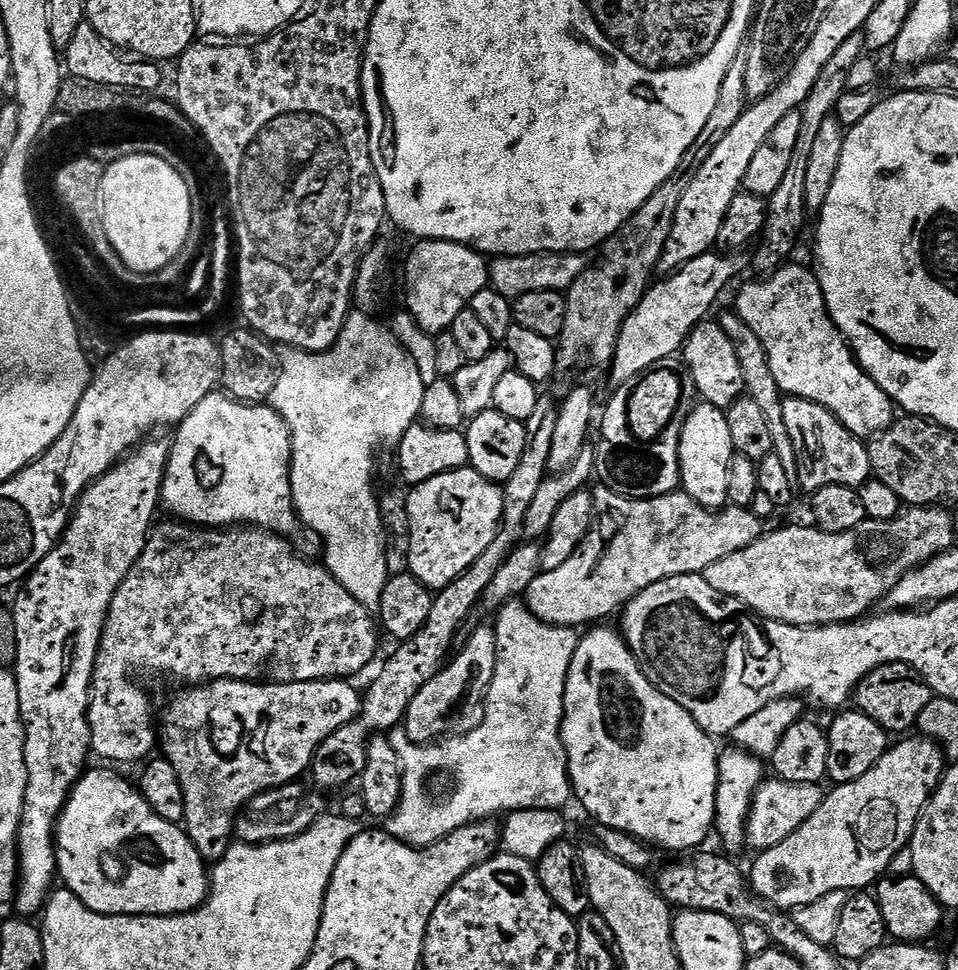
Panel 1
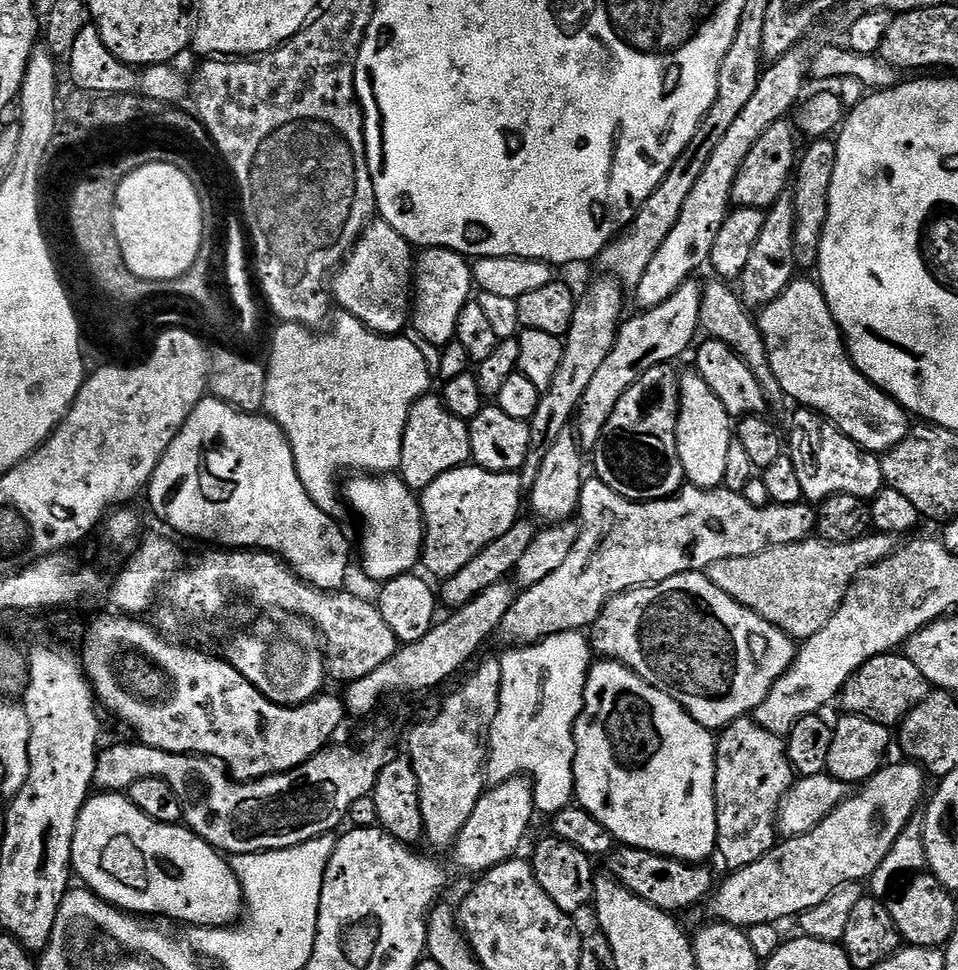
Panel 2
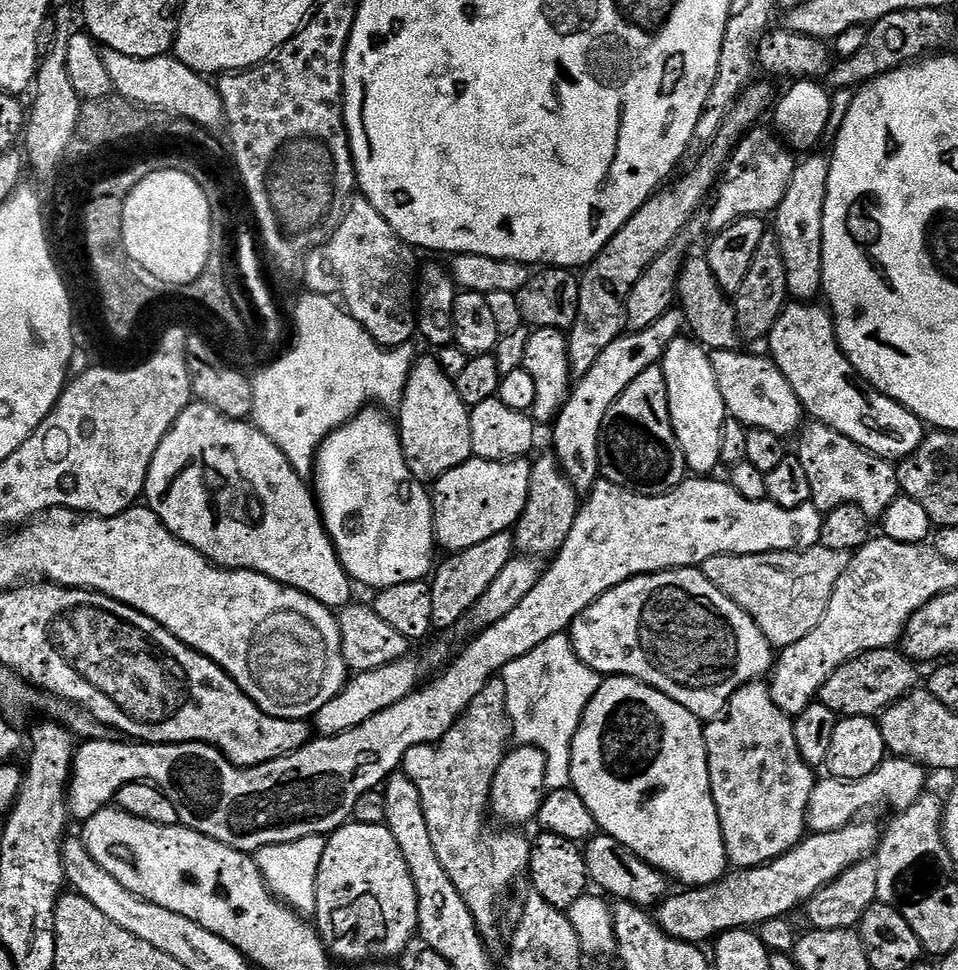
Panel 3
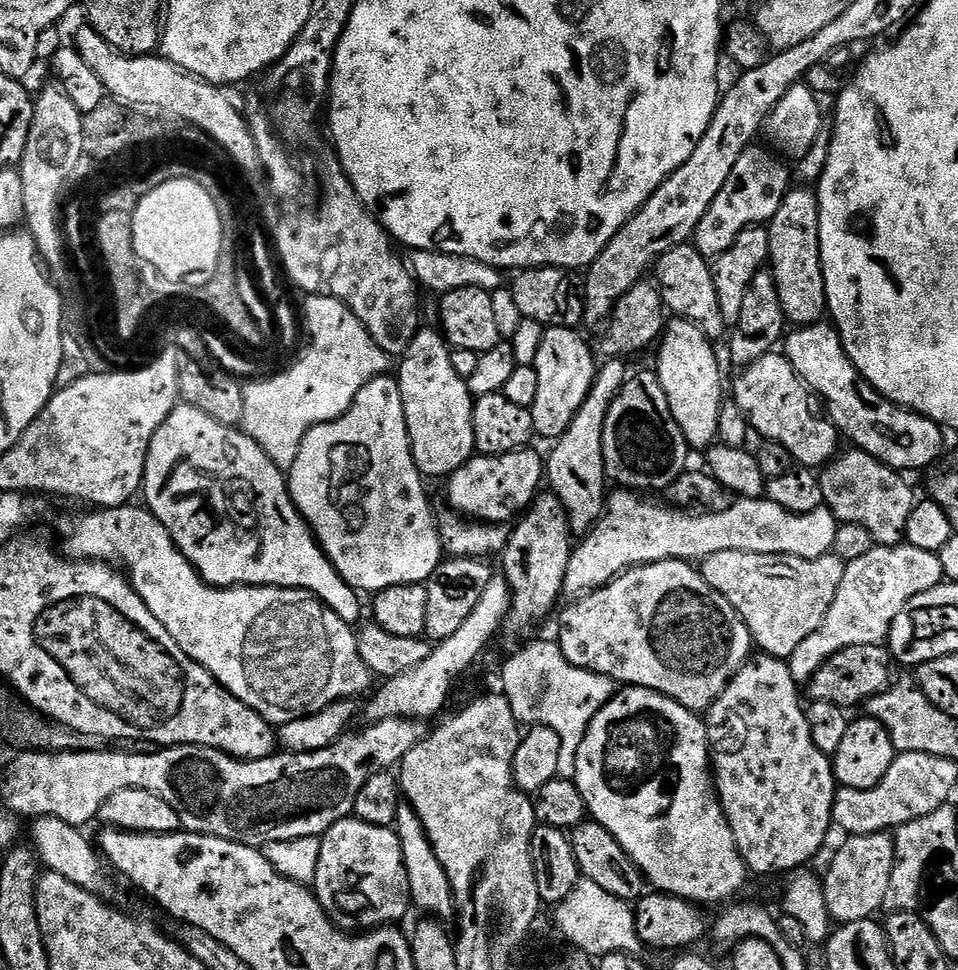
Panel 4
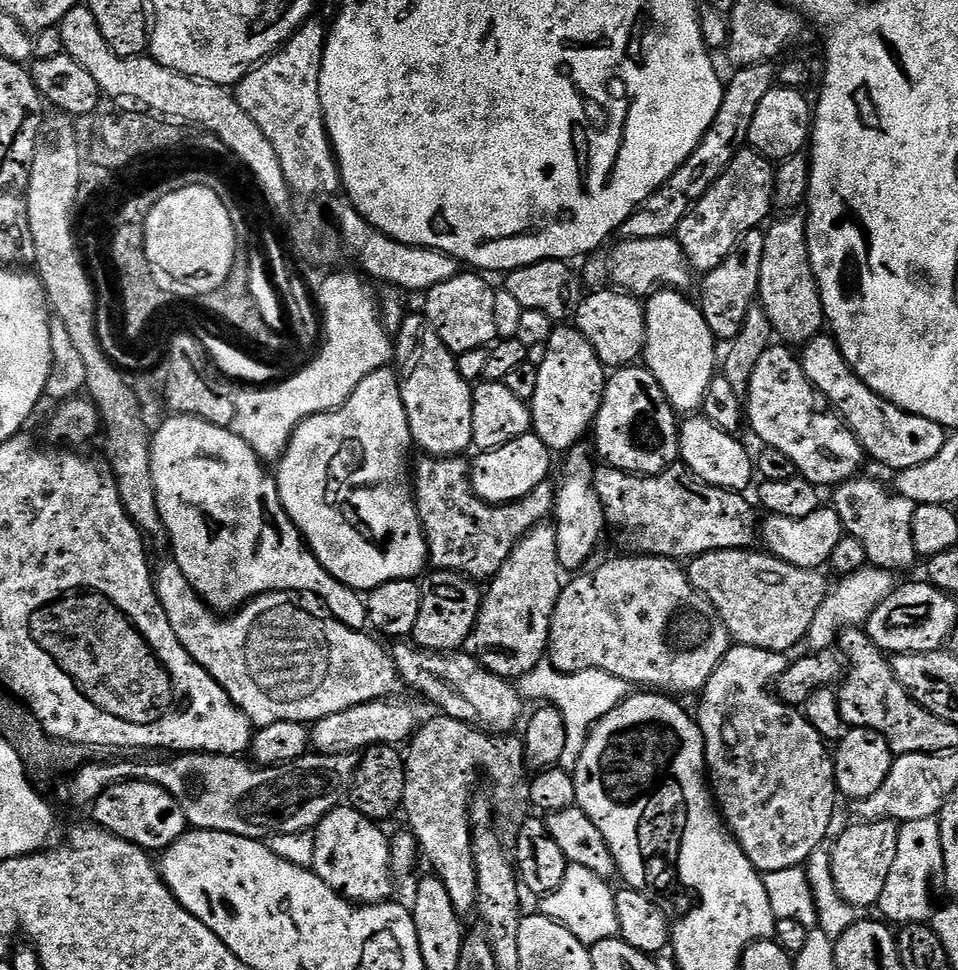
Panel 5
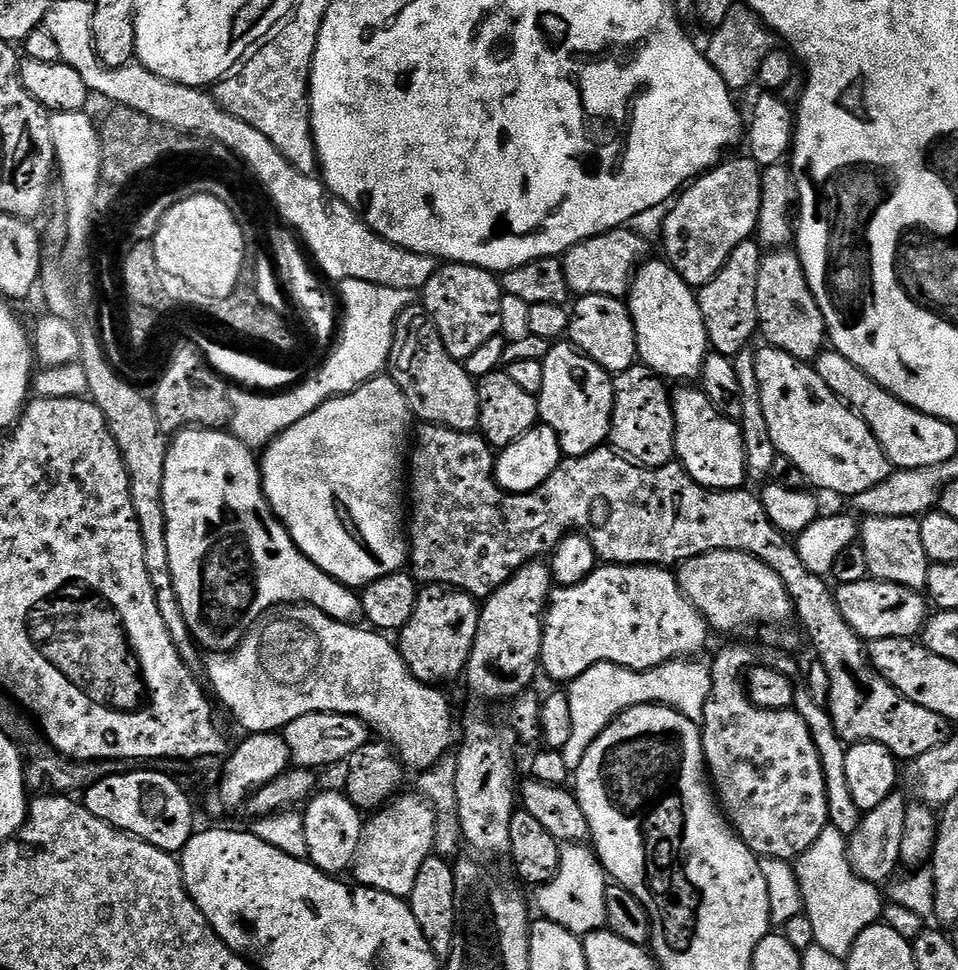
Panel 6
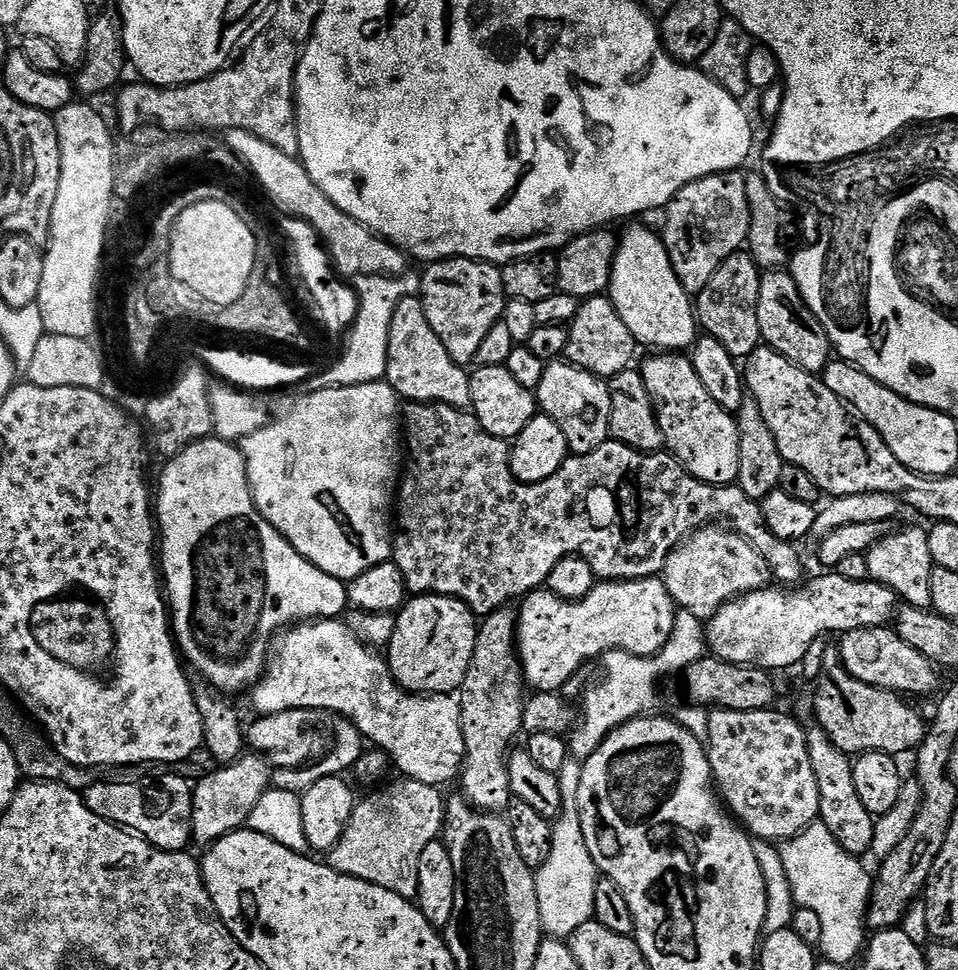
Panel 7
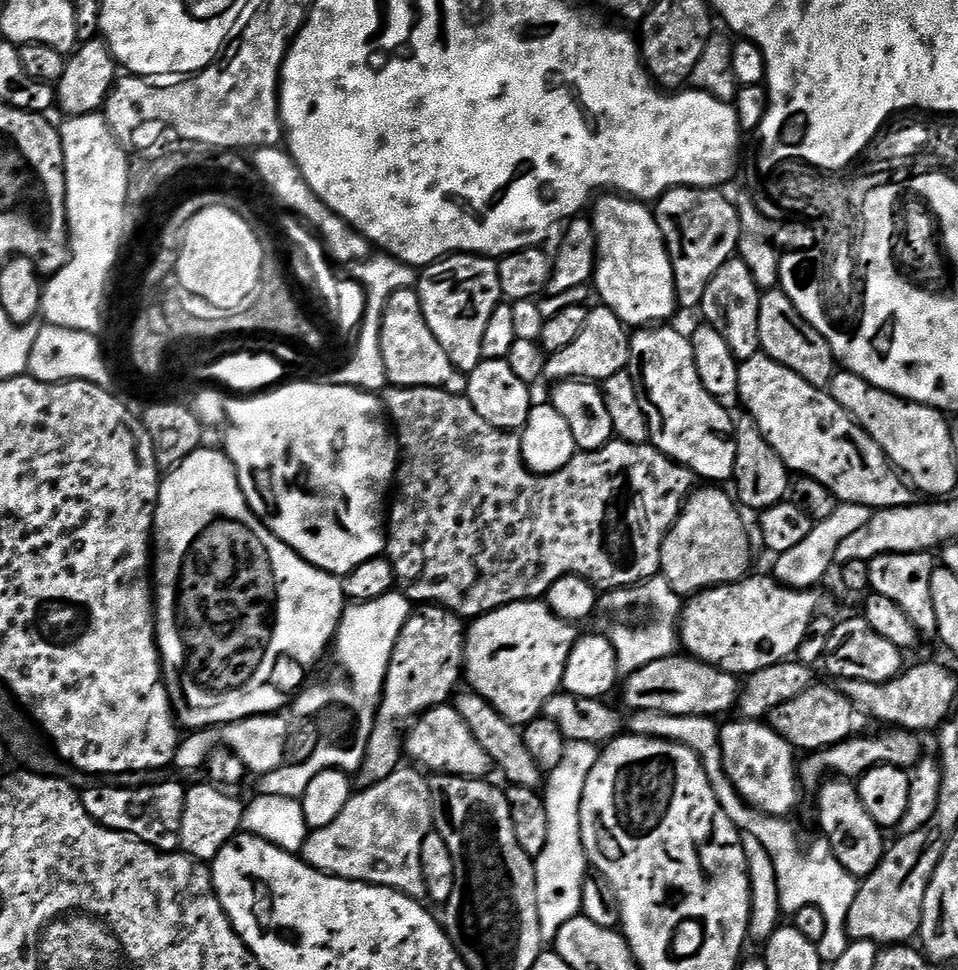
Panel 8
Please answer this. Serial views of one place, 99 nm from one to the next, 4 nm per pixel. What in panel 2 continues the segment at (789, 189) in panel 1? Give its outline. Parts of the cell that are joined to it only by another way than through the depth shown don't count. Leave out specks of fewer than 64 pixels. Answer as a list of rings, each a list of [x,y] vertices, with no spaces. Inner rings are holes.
[[[785,194],[778,197],[764,213],[762,231],[758,243],[754,245],[754,251],[742,270],[738,281],[739,299],[750,310],[759,310],[766,307],[782,290],[791,286],[792,281],[797,279],[798,265],[796,251],[794,250],[794,226],[796,225],[796,211],[791,195]]]

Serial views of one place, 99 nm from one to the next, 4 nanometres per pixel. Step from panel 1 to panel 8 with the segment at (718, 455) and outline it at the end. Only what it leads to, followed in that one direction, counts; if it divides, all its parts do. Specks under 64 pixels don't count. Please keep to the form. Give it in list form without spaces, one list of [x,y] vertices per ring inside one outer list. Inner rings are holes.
[[[604,194],[595,201],[591,212],[592,228],[596,232],[594,292],[598,300],[600,296],[599,303],[618,314],[620,321],[632,330],[639,330],[645,326],[660,326],[671,321],[668,319],[678,312],[674,270],[670,266],[670,254],[664,245],[655,211],[647,203],[619,194]]]

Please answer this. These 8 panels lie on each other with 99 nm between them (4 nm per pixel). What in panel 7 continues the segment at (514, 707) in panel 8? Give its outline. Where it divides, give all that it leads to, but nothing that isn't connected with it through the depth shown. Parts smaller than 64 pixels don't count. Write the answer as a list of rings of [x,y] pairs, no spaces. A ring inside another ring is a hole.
[[[647,576],[644,580],[609,580],[607,582],[600,582],[597,583],[594,590],[590,590],[590,594],[586,594],[586,598],[582,598],[581,600],[563,600],[562,598],[558,598],[558,594],[549,592],[547,587],[542,587],[523,597],[520,606],[521,608],[518,608],[518,619],[516,622],[516,646],[520,653],[520,663],[524,669],[524,679],[527,687],[536,692],[554,693],[559,693],[563,684],[575,677],[580,672],[578,671],[579,668],[587,660],[599,661],[608,652],[629,652],[635,656],[653,656],[655,652],[662,650],[662,646],[666,646],[666,642],[674,630],[674,622],[676,621],[678,611],[675,602],[673,602],[666,590],[663,579],[654,576]]]

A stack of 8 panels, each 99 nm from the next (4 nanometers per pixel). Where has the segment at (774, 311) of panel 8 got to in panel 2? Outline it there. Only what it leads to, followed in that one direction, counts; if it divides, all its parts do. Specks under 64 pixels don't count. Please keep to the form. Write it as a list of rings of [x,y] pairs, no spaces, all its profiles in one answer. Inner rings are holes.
[[[832,138],[812,140],[809,148],[799,153],[794,169],[794,187],[790,195],[796,211],[794,226],[794,250],[796,262],[801,269],[808,268],[820,259],[820,243],[824,233],[824,223],[828,217],[830,202],[830,182],[834,178],[834,162],[836,161],[836,141]]]

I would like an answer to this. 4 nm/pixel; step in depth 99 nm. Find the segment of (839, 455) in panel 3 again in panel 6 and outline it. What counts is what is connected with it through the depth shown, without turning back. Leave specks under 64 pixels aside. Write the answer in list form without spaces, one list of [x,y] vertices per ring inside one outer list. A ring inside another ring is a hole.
[[[869,516],[859,525],[858,543],[866,550],[866,566],[871,579],[887,584],[900,584],[923,593],[928,587],[929,558],[922,546],[920,521],[914,516],[882,518]],[[865,523],[865,524],[864,524]]]

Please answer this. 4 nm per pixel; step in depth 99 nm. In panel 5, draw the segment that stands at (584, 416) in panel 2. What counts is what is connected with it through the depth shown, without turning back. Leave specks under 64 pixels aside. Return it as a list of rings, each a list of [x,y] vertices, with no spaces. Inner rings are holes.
[[[580,447],[569,448],[563,457],[564,477],[560,480],[560,488],[558,484],[555,489],[554,527],[558,538],[558,562],[568,574],[579,573],[585,567],[583,564],[595,554],[606,529],[604,507],[594,487],[594,463],[587,450]]]

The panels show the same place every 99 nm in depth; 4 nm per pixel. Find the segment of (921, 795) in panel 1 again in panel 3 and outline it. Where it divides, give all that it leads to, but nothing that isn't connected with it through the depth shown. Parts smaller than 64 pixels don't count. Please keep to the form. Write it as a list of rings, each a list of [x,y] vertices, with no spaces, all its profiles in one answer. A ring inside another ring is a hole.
[[[864,823],[848,824],[842,830],[833,832],[805,835],[800,844],[794,846],[794,850],[782,854],[776,860],[771,860],[769,864],[763,864],[757,868],[737,868],[729,871],[722,879],[714,881],[713,884],[702,884],[691,890],[680,890],[684,892],[678,893],[677,896],[676,893],[669,894],[654,909],[656,924],[667,936],[672,936],[675,940],[681,940],[687,944],[700,946],[705,943],[703,940],[715,941],[717,938],[723,937],[725,932],[752,930],[762,922],[770,922],[770,918],[787,917],[792,914],[788,912],[794,911],[799,904],[800,907],[807,905],[811,896],[832,884],[843,872],[850,870],[850,866],[869,859],[875,853],[882,835],[881,829]]]

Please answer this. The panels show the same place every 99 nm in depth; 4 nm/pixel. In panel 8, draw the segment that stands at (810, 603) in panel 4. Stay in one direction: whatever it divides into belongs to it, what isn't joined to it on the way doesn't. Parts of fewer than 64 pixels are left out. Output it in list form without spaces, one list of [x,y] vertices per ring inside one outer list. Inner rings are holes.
[[[700,486],[689,496],[688,501],[684,503],[684,508],[680,512],[679,518],[674,522],[674,526],[666,534],[666,538],[662,542],[662,554],[660,555],[660,575],[664,576],[670,582],[670,586],[674,586],[674,590],[682,598],[697,596],[699,592],[704,592],[708,588],[717,588],[723,584],[737,584],[740,580],[747,580],[752,568],[752,540],[748,537],[748,528],[744,525],[744,520],[740,517],[741,509],[738,507],[737,501],[731,495],[728,496],[723,492],[720,486]]]

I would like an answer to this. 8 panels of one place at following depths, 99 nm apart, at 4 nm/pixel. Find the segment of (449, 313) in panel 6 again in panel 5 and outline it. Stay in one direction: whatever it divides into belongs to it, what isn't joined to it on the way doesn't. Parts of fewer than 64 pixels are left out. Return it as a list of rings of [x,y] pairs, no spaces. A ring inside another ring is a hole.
[[[460,270],[454,278],[438,282],[438,286],[431,288],[423,297],[423,316],[436,331],[438,338],[442,338],[444,345],[454,354],[488,348],[497,339],[494,330],[494,298],[497,289],[491,288],[483,278],[483,275],[475,271]]]

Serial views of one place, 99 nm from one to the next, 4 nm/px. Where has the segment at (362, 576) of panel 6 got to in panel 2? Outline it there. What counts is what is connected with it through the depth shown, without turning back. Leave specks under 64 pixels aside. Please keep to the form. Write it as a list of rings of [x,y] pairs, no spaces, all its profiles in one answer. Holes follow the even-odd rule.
[[[356,474],[348,485],[343,485],[342,496],[348,499],[354,515],[360,519],[360,556],[364,559],[364,572],[375,582],[393,580],[396,576],[411,573],[422,560],[422,517],[420,501],[413,489],[404,485],[396,474]]]

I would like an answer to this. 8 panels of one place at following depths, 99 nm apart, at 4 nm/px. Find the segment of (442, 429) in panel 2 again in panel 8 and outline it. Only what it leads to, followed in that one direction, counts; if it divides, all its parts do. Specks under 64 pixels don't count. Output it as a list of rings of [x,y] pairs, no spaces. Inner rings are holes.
[[[415,287],[398,290],[388,299],[380,337],[384,374],[389,385],[397,388],[430,386],[450,390],[459,396],[467,393],[467,375],[459,372],[454,362],[446,358],[446,350],[442,350],[438,338],[434,338],[434,330],[426,326],[426,314],[422,314],[420,294]]]

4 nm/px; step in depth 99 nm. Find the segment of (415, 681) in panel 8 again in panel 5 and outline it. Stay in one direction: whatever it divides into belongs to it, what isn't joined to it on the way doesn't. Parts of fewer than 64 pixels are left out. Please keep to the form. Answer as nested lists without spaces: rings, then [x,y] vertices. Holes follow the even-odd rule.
[[[432,570],[419,581],[419,586],[422,590],[422,605],[411,635],[413,643],[441,654],[461,649],[469,641],[480,612],[482,594],[476,590],[477,581],[469,580],[456,572]]]

